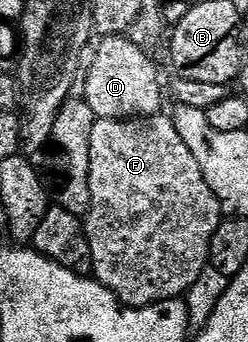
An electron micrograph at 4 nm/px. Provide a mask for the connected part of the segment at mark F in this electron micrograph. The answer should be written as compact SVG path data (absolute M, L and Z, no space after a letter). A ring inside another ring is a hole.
M159 112L150 117L120 119L102 119L95 121L90 140L90 191L92 204L90 211L84 215L86 239L92 252L90 269L94 281L99 282L108 292L118 297L118 301L126 308L154 306L158 302L167 302L173 298L182 298L196 284L200 274L204 272L210 261L210 245L216 228L224 220L224 215L212 188L208 188L208 180L204 180L204 172L200 172L200 164L196 164L196 156L188 152L188 144L180 140L180 132L176 132L173 117Z

